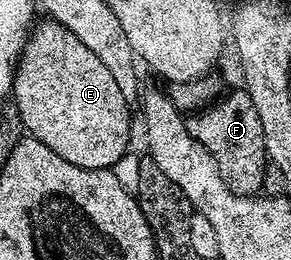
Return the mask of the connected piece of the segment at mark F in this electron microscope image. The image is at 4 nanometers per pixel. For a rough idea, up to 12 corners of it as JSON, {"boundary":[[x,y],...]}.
{"boundary":[[237,89],[187,116],[239,195],[264,186],[262,120]]}

